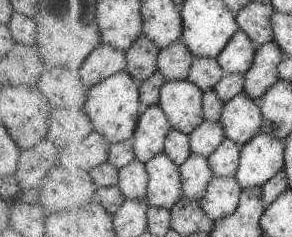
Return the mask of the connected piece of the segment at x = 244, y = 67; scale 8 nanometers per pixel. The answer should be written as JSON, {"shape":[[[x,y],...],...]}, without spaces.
{"shape":[[[238,30],[217,58],[228,73],[244,75],[254,65],[256,57],[257,45],[245,31]]]}

